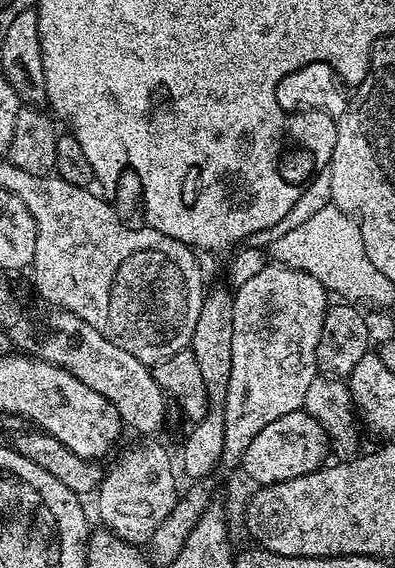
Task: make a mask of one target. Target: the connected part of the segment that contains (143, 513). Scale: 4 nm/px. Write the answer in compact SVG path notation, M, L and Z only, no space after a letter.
M141 439L129 446L106 470L98 486L97 513L106 530L136 546L148 544L163 519L179 499L175 481L175 463L157 439Z

